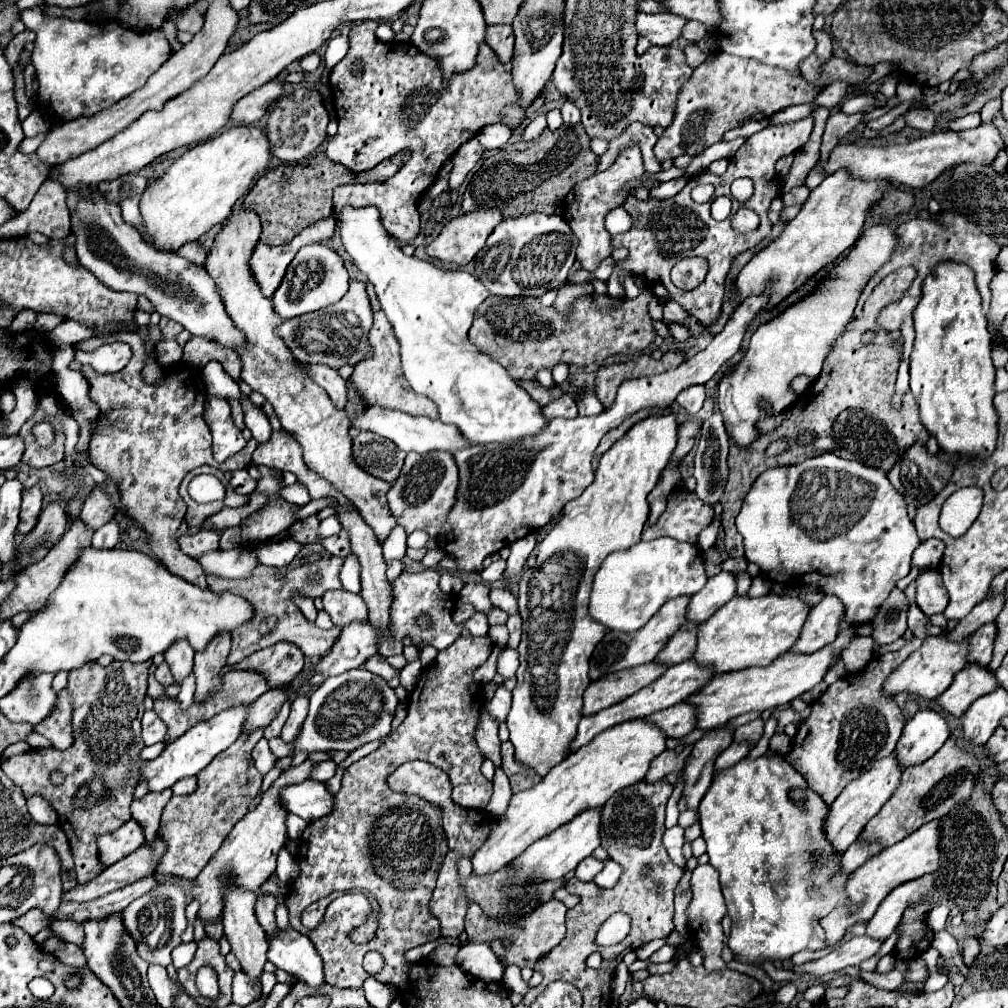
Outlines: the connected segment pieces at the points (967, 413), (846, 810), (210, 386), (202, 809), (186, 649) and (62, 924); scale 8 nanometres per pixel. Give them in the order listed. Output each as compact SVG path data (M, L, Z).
M942 262L922 284L922 298L914 310L914 350L910 354L910 390L918 400L922 424L936 436L946 452L968 454L972 458L986 458L992 454L998 438L998 414L994 412L994 364L990 358L988 320L982 312L982 298L978 294L974 272L966 264Z
M892 754L888 758L878 760L870 770L866 770L862 776L858 776L858 780L852 780L850 784L846 784L842 794L830 804L828 816L826 816L826 822L824 822L824 836L828 840L832 854L844 854L848 850L848 846L864 830L866 822L874 814L878 814L882 804L892 796L892 792L896 790L896 786L900 782L900 774L902 774L902 768L898 766L896 756Z
M208 362L202 368L202 376L204 376L204 384L208 390L208 396L216 396L216 398L226 398L226 400L242 400L244 394L240 392L236 380L232 380L220 362Z
M262 730L240 736L238 742L222 750L222 754L218 754L198 774L198 790L194 794L170 798L170 802L164 808L160 830L158 830L160 840L164 840L166 844L166 852L158 860L156 874L180 876L192 880L206 866L212 854L216 854L226 834L248 812L252 798L260 792L262 774L256 770L250 756L252 748L260 738L262 738Z
M174 642L174 646L166 650L164 660L168 662L176 682L182 682L192 672L192 658L194 658L194 648L190 648L188 642Z
M58 920L53 923L51 928L55 934L67 942L74 942L74 944L80 944L80 942L82 942L82 928L80 928L80 922Z

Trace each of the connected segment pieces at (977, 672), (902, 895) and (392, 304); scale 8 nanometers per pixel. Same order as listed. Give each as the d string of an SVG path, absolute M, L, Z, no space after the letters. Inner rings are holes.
M970 664L954 676L954 682L950 684L950 688L942 692L936 698L936 702L942 706L942 710L960 718L976 698L992 692L996 686L998 686L998 680L994 674L988 672L988 668Z
M926 874L918 880L910 880L894 888L894 892L882 900L882 906L878 906L874 918L868 920L866 936L884 942L896 930L902 912L908 906L918 904L932 890L932 886L934 886L934 874Z
M344 206L338 212L334 210L332 216L338 222L338 234L348 256L360 268L360 272L368 276L380 300L380 306L396 332L402 348L402 368L408 384L418 394L424 394L436 402L440 420L446 424L454 424L470 444L516 442L524 436L538 434L546 426L546 418L540 414L540 406L526 394L526 390L522 390L514 382L514 378L510 378L510 374L496 360L478 352L476 346L468 340L474 312L478 304L486 300L486 296L490 296L482 282L466 270L442 270L428 260L404 256L396 238L392 238L382 226L380 212L374 206Z

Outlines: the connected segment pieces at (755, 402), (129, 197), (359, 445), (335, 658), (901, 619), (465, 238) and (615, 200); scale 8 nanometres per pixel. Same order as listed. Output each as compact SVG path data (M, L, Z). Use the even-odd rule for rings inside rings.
M872 224L858 240L856 248L844 258L844 262L840 262L832 270L832 274L828 274L826 280L820 282L814 294L796 302L778 318L762 324L752 334L746 356L732 374L720 380L718 386L718 404L724 416L726 430L740 446L752 444L758 436L754 424L758 418L766 416L766 412L760 410L760 400L768 400L772 404L772 414L776 416L790 408L796 400L796 394L789 392L792 378L800 374L807 377L813 374L813 378L819 376L822 362L830 352L834 340L844 332L846 324L854 316L854 308L862 288L870 280L870 276L874 276L886 264L886 260L890 260L896 244L898 238L886 224Z
M126 174L118 180L102 182L96 188L102 190L106 194L106 198L110 198L110 202L120 204L122 218L126 222L134 224L142 232L142 216L138 210L138 202L140 202L140 196L142 196L146 184L148 184L148 178L144 178L142 174Z
M360 432L354 438L352 452L356 464L362 470L390 484L394 484L394 480L398 478L406 458L406 452L398 450L394 442L388 442L386 438L380 438L378 434L370 434L370 432Z
M354 622L342 628L334 646L312 668L312 672L322 676L338 676L346 670L360 668L366 658L376 654L376 642L378 630L374 630L368 622Z
M894 588L890 592L886 602L882 602L882 606L878 608L876 618L868 622L872 626L872 638L876 644L890 644L906 632L906 618L910 606L912 600L908 600L900 588Z
M474 210L450 220L436 240L426 246L426 254L432 260L444 264L466 266L480 248L484 248L486 238L502 222L500 210Z
M630 142L614 160L614 164L600 172L590 176L588 180L580 182L572 192L570 192L570 200L564 206L564 218L570 224L572 232L576 234L576 238L580 240L578 252L576 252L576 260L582 264L582 268L586 270L594 270L604 258L608 258L612 254L612 246L610 246L610 234L604 228L604 218L606 214L620 206L630 192L622 192L622 184L634 178L640 178L644 174L644 164L642 164L642 154L640 154L640 146L638 142Z

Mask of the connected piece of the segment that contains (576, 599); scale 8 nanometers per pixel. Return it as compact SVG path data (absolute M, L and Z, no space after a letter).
M668 414L668 416L648 416L646 420L634 424L634 426L628 430L628 434L626 434L622 440L618 440L618 442L614 444L614 450L610 448L610 450L600 458L600 464L598 464L596 478L594 478L592 486L588 486L576 500L572 500L572 502L566 504L564 514L556 520L556 524L552 526L552 530L544 536L544 540L542 540L540 546L538 546L536 566L524 570L522 576L520 576L520 582L518 582L518 588L520 588L520 590L518 590L518 608L520 608L520 616L522 616L522 620L524 620L524 626L522 626L522 640L520 640L520 646L518 646L518 652L520 652L520 668L518 668L518 674L516 674L516 688L512 690L514 700L512 700L512 708L510 708L510 714L508 714L506 724L508 724L508 730L510 730L510 742L512 742L514 748L516 748L516 758L518 758L522 764L534 768L540 776L544 776L552 766L560 764L560 762L568 756L570 742L574 740L578 722L580 722L580 718L582 718L582 712L580 712L580 710L582 710L582 694L584 694L586 686L590 684L590 678L588 678L590 656L592 656L596 644L598 644L598 642L604 638L604 634L606 634L606 626L602 626L600 622L594 622L594 618L590 618L590 614L588 614L588 598L590 598L594 574L598 572L600 564L604 562L604 558L606 558L608 554L618 552L618 550L628 550L630 546L634 546L634 544L640 542L640 534L642 534L644 524L646 524L648 514L650 514L650 506L648 506L646 496L648 496L648 492L656 486L656 482L658 482L662 470L666 468L666 464L668 464L668 460L670 460L670 456L672 456L672 452L674 452L674 448L676 448L676 434L678 434L678 424L676 424L676 418L674 418L672 414Z

